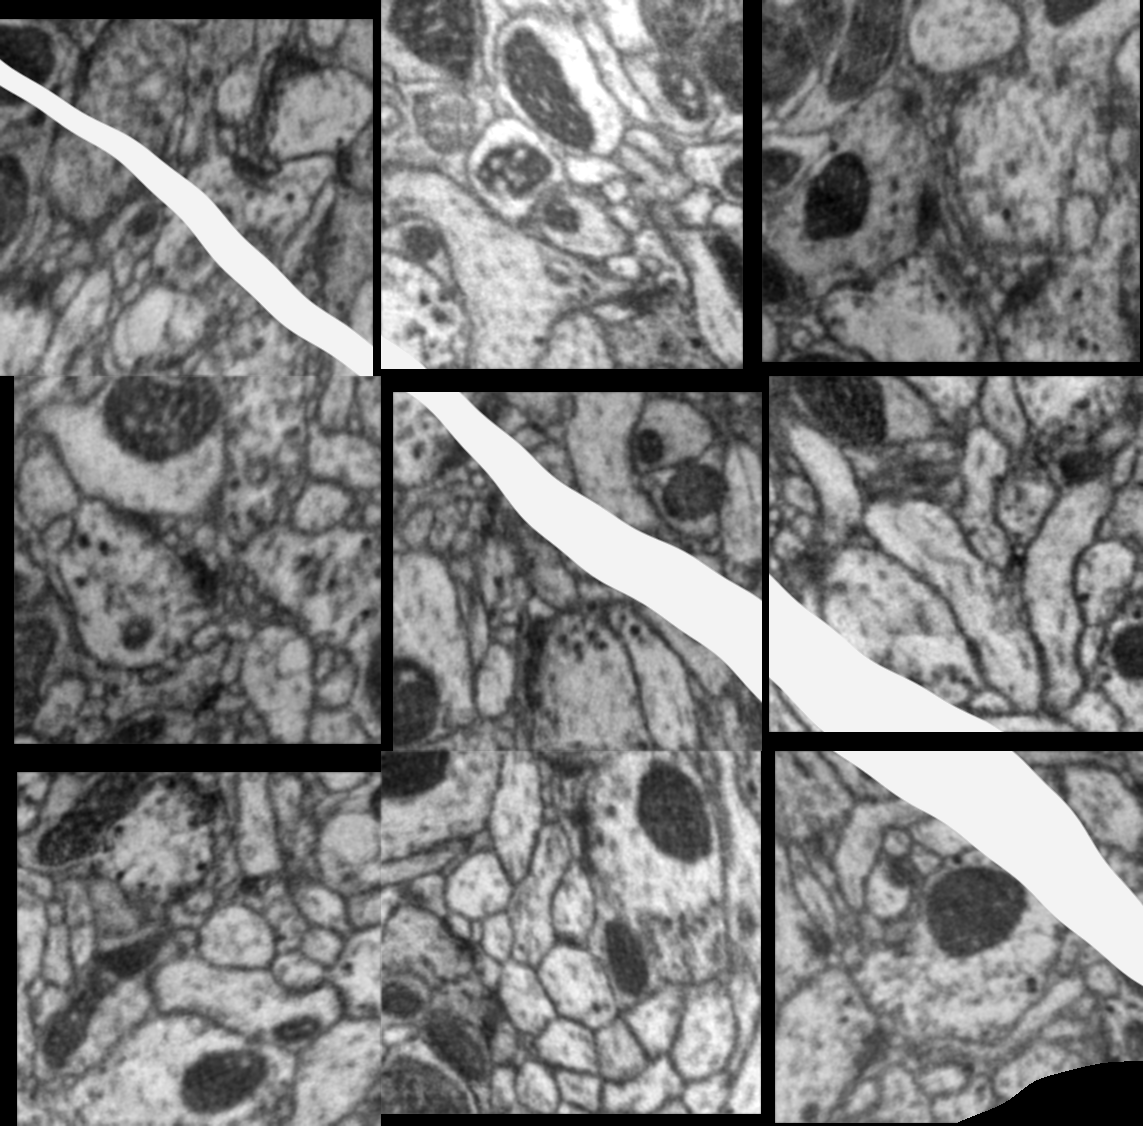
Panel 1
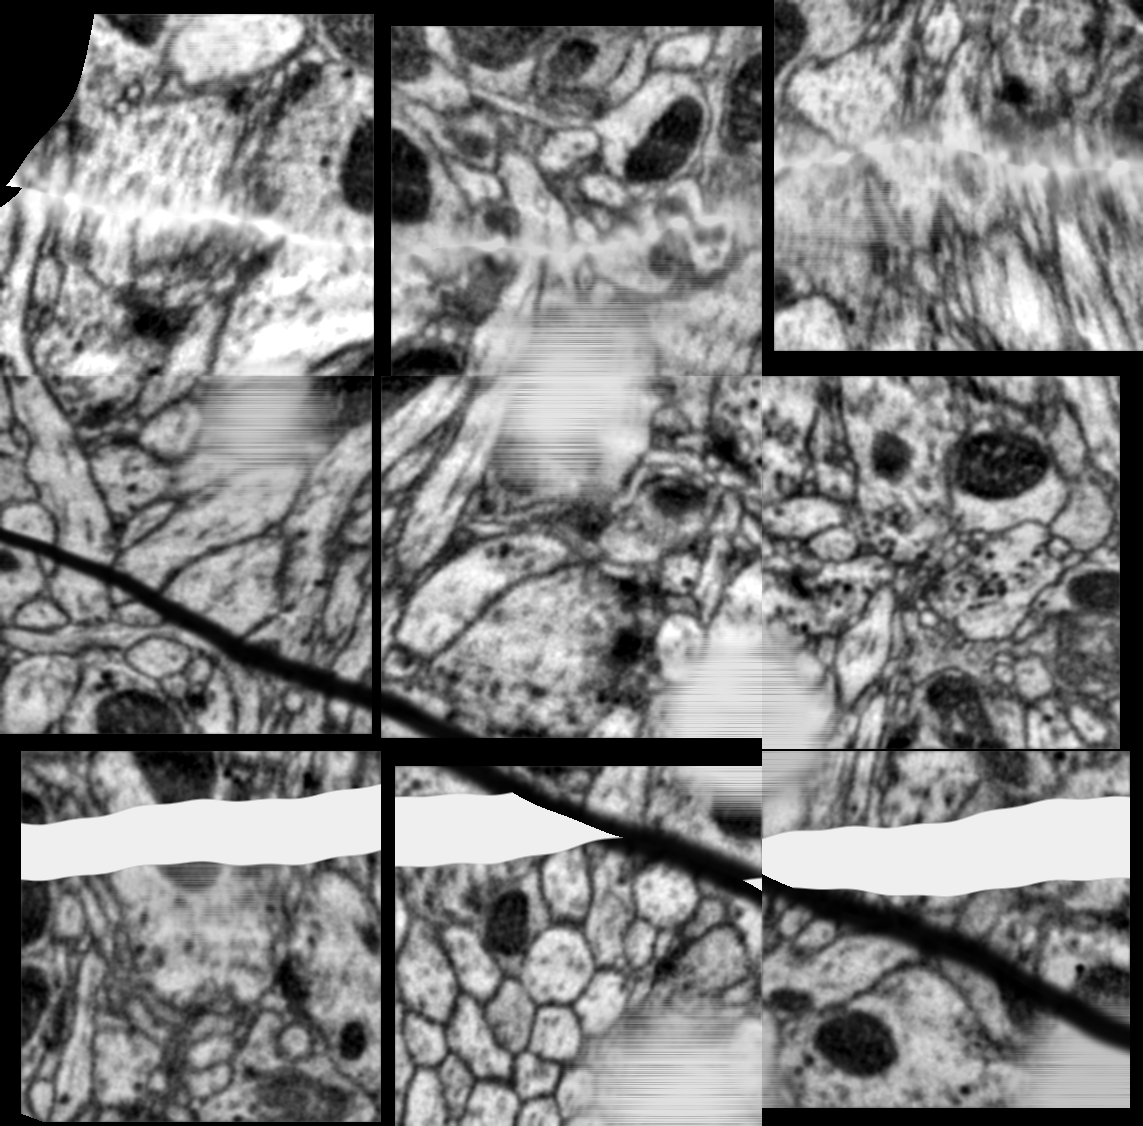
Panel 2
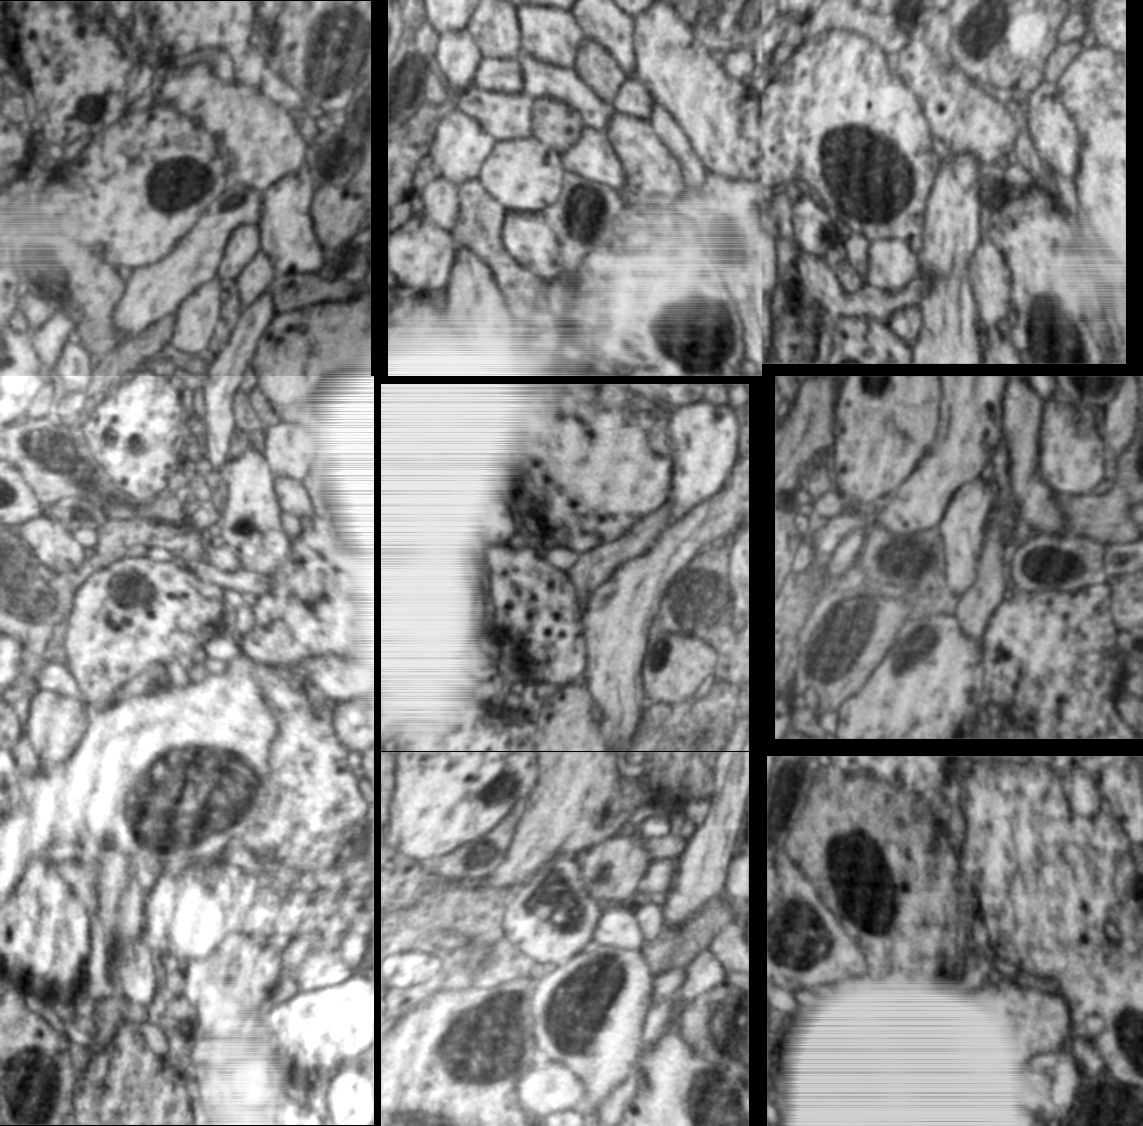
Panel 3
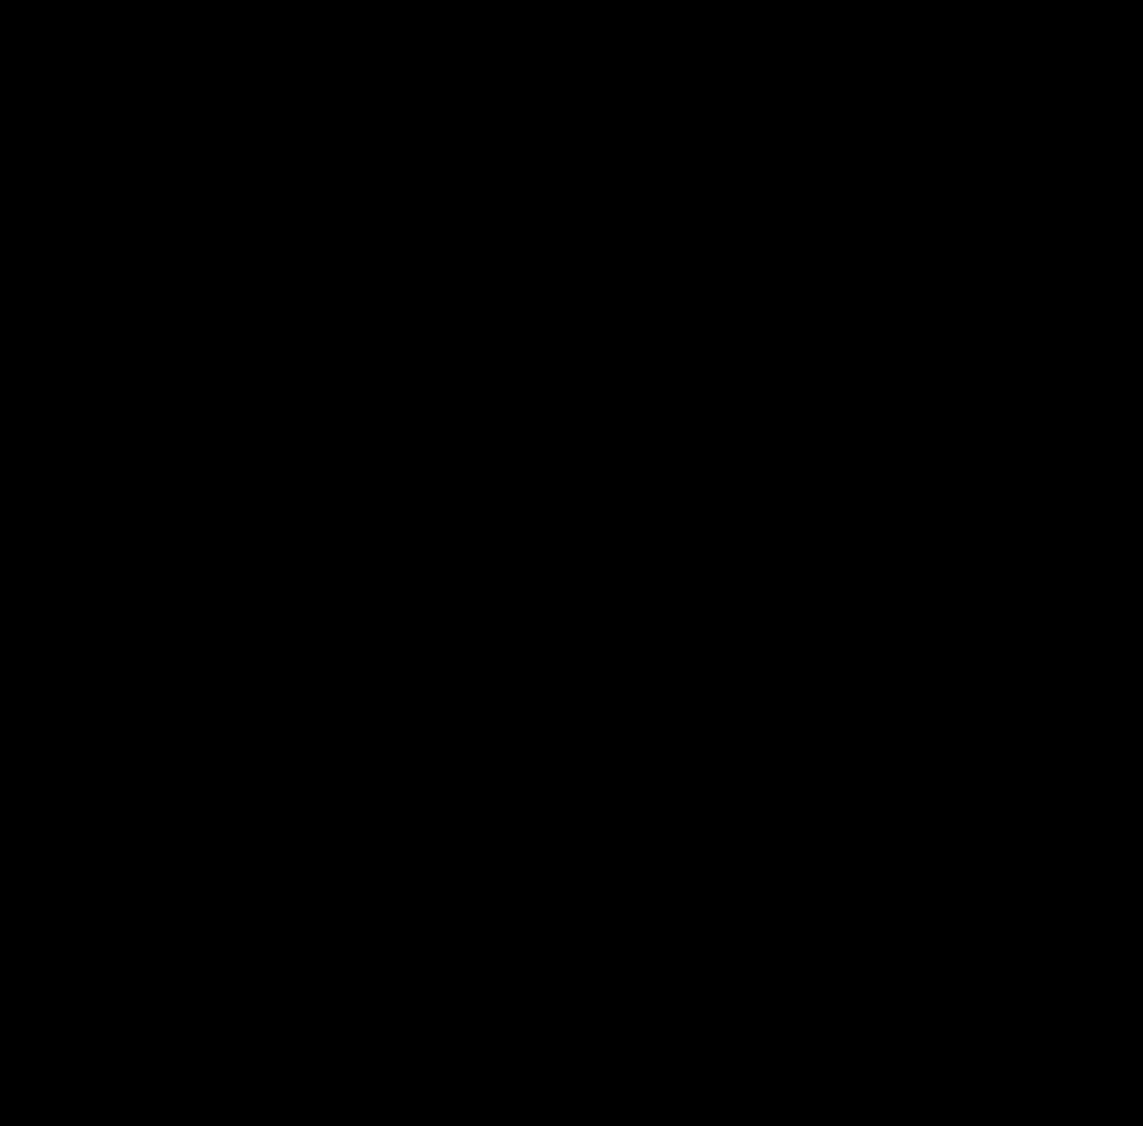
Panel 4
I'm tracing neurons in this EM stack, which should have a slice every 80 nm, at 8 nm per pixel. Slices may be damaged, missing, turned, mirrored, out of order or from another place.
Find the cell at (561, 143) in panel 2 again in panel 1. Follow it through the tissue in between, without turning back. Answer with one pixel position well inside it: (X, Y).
(649, 142)

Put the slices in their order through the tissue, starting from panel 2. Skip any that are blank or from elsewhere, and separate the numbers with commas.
2, 1, 3

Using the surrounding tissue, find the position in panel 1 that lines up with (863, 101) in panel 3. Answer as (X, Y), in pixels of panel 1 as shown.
(1007, 959)

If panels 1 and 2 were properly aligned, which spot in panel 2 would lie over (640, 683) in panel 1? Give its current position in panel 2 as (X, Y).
(473, 609)

